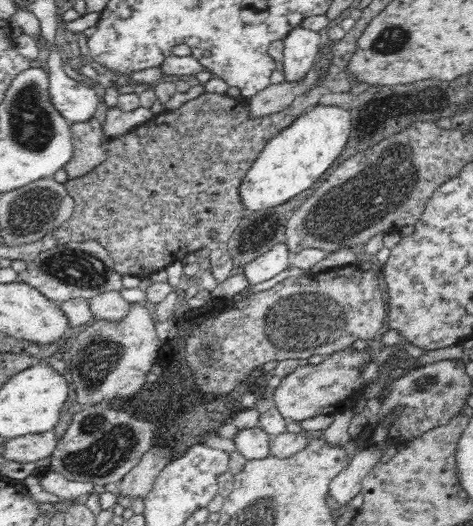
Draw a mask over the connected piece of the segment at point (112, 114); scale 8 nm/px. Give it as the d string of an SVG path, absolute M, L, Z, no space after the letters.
M117 105L111 106L107 110L106 121L104 121L104 136L106 140L117 139L129 133L134 127L150 121L154 116L148 108L139 107L134 111L123 112Z

